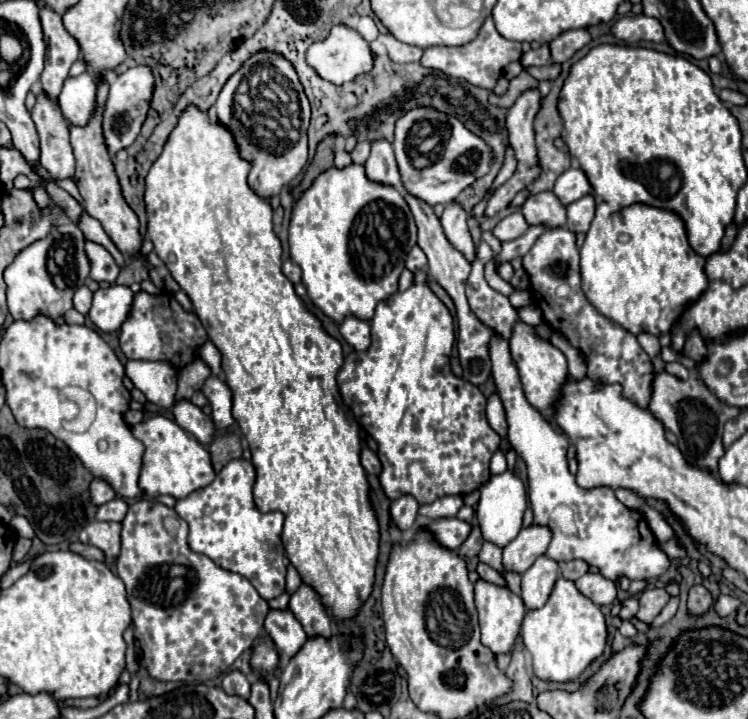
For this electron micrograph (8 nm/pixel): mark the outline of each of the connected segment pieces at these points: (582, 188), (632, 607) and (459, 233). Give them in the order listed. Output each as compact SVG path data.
M568 168L566 172L562 172L554 186L554 194L560 198L564 206L584 198L590 192L592 192L592 186L580 168Z
M630 596L630 598L626 598L626 600L622 602L620 618L622 618L622 620L628 620L628 618L632 618L636 612L638 612L638 598L636 598L636 596Z
M452 200L452 202L446 204L446 208L442 212L442 218L440 218L446 238L456 248L460 248L460 252L464 252L464 256L468 256L468 260L472 262L472 258L474 258L474 242L470 238L466 220L468 220L468 212L456 200Z

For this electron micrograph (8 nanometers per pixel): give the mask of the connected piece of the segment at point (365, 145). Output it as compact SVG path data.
M368 140L358 142L350 154L352 154L352 162L364 164L364 162L366 162L366 158L368 158L368 154L370 154L370 142L368 142Z

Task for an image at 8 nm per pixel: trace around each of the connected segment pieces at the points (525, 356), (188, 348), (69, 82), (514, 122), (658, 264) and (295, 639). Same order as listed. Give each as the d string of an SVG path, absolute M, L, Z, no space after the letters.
M518 320L512 328L512 336L510 336L510 352L512 358L518 366L520 372L520 380L524 386L524 394L528 398L528 402L538 408L548 420L552 420L552 406L554 402L560 398L560 386L564 384L564 380L568 378L568 368L566 368L566 356L552 346L548 340L544 340L536 326L530 326L522 320Z
M134 294L128 318L120 328L120 348L128 360L162 360L176 368L184 368L198 356L208 334L192 310L184 310L172 294Z
M90 74L70 76L64 80L58 96L58 106L70 124L86 124L92 116L96 98L96 84Z
M538 86L536 88L528 88L524 90L518 100L514 102L512 108L508 108L508 116L506 116L506 124L508 124L508 132L510 132L510 146L514 148L514 154L516 154L516 160L518 160L518 168L514 172L514 176L504 184L500 186L494 196L488 200L488 208L486 208L486 216L494 216L498 210L504 210L510 200L524 188L530 188L534 184L534 180L540 176L542 172L542 166L540 166L540 158L538 158L538 150L534 146L534 130L532 130L532 122L534 122L534 116L536 112L540 110L540 90Z
M598 202L594 222L586 234L580 256L582 290L586 298L598 312L630 330L632 334L650 332L658 336L662 332L670 332L670 326L680 318L684 306L696 300L708 284L704 274L706 258L698 256L692 250L684 220L674 210L654 208L648 204L632 204L622 208L620 212L610 212L610 206L606 202Z
M272 608L264 620L264 632L272 638L276 648L284 652L284 658L290 658L306 640L306 632L290 608Z

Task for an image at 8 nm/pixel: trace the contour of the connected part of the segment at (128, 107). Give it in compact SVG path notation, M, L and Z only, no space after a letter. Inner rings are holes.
M144 66L130 68L120 76L110 76L110 94L108 94L108 100L104 106L104 120L102 120L104 142L108 146L110 156L114 156L118 150L134 144L136 136L140 134L140 126L146 120L146 112L148 112L150 98L152 98L152 86L154 86L152 70L144 68Z

